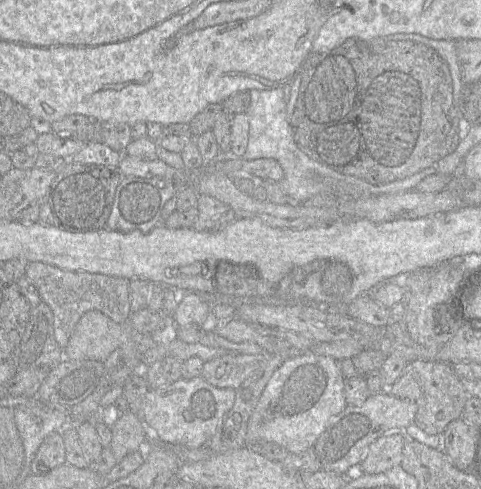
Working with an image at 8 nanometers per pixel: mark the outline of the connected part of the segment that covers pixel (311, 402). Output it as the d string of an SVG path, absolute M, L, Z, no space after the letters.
M302 352L286 358L272 374L249 417L247 446L269 441L295 456L313 448L330 421L348 405L344 383L338 361L332 357Z

